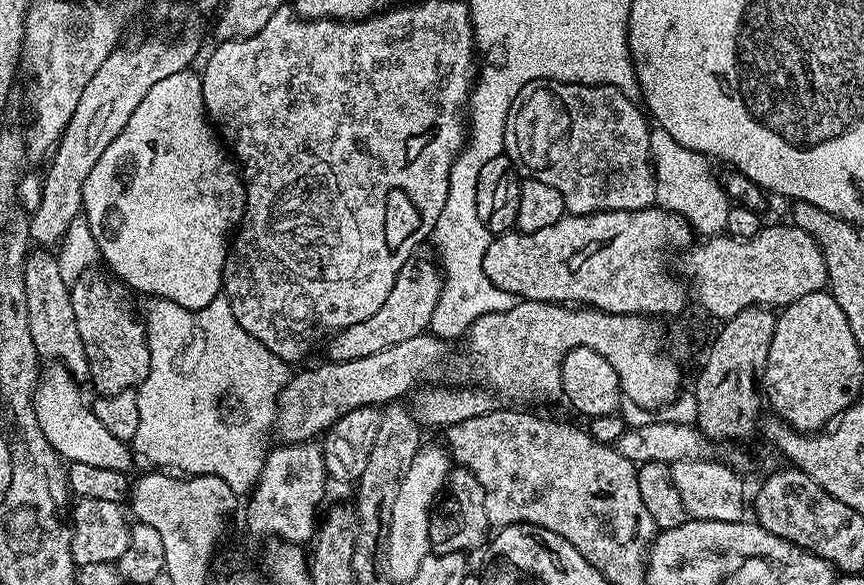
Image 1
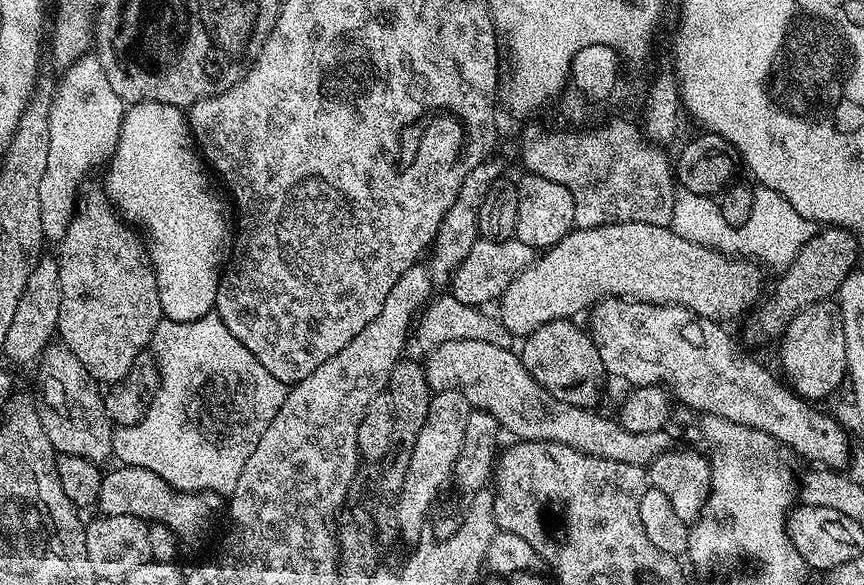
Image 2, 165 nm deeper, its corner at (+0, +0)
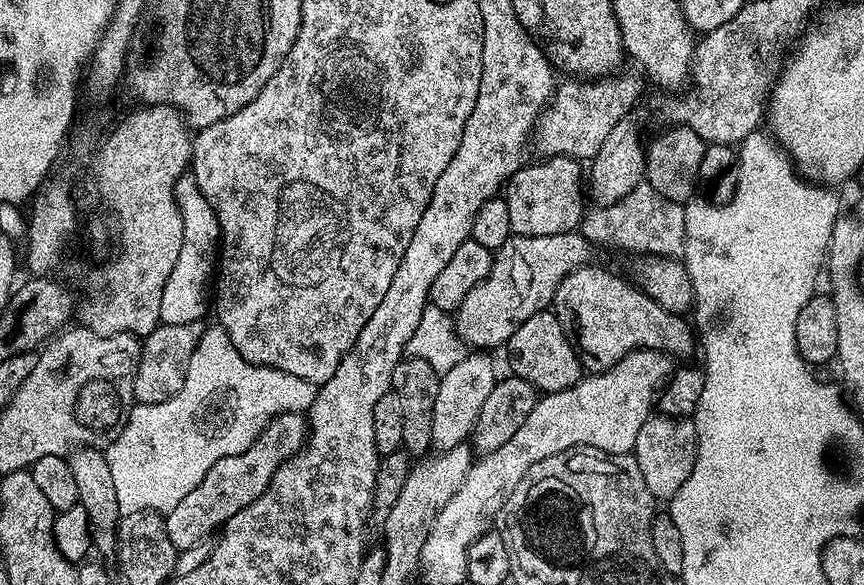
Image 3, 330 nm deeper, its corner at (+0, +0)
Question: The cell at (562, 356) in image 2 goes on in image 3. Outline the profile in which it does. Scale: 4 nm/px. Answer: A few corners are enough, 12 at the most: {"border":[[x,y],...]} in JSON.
{"border":[[555,311],[526,318],[506,345],[511,375],[541,393],[582,379]]}

